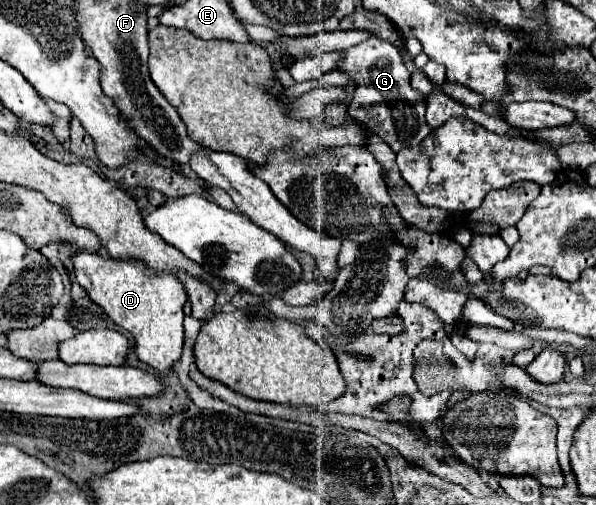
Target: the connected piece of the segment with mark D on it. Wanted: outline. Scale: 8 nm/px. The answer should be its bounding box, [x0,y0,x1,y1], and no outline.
[73,253,187,373]

